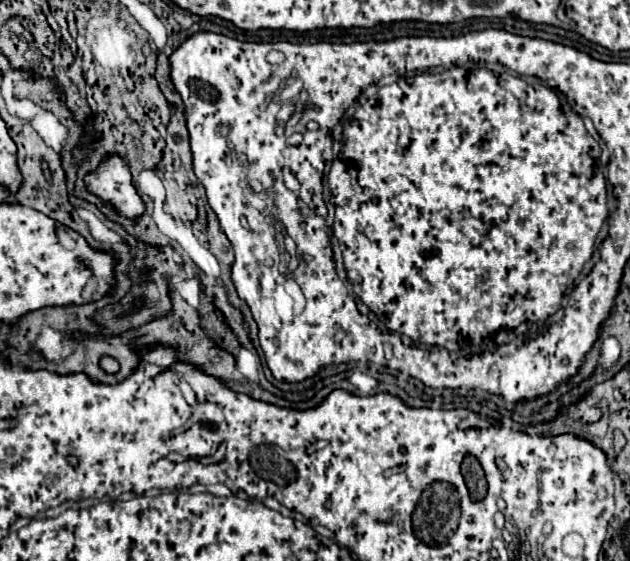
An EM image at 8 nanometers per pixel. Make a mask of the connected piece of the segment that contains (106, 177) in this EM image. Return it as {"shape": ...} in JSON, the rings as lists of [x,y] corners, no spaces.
{"shape":[[[107,154],[101,164],[85,176],[85,186],[123,218],[137,220],[145,212],[145,202],[133,184],[129,164],[119,154]]]}

